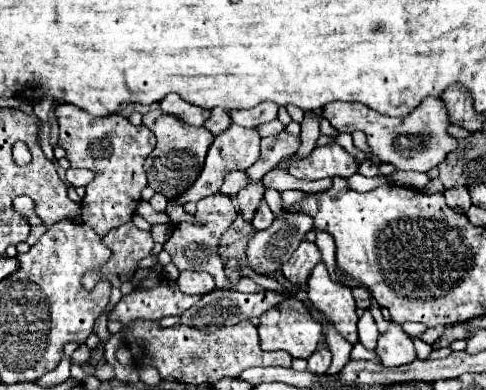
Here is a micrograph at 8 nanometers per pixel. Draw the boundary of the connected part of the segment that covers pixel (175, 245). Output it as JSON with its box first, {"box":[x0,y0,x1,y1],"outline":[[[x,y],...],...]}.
{"box":[164,194,262,293],"outline":[[[214,194],[214,196],[208,196],[204,200],[200,200],[198,204],[198,210],[196,210],[196,218],[202,222],[200,226],[194,226],[190,222],[180,222],[170,240],[164,244],[164,250],[172,256],[172,262],[176,264],[178,270],[196,270],[196,272],[208,272],[214,276],[216,280],[216,286],[218,288],[232,288],[234,291],[242,293],[257,293],[262,290],[256,282],[248,277],[241,278],[236,285],[231,285],[228,282],[228,276],[224,274],[224,260],[218,256],[218,244],[220,244],[220,236],[226,232],[226,228],[230,226],[236,220],[238,212],[236,208],[232,206],[232,200],[224,194]]]}

